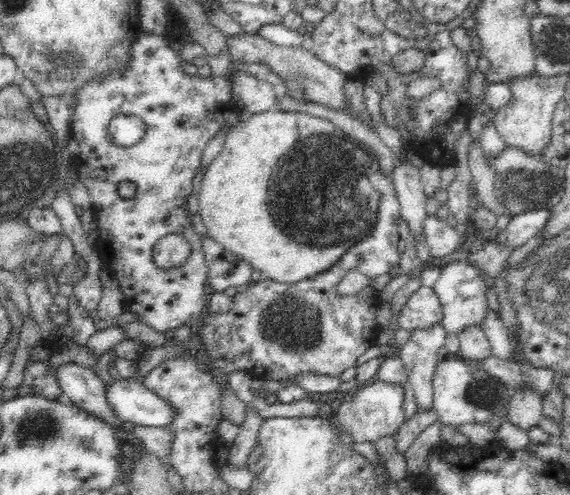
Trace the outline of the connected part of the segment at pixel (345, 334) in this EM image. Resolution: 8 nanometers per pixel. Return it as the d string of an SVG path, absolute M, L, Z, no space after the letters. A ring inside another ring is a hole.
M381 168L375 169L371 174L370 184L378 191L378 216L374 228L371 228L368 236L364 236L362 240L347 248L346 253L331 268L296 283L280 283L265 278L252 282L246 292L236 293L233 296L234 302L228 314L212 314L204 320L200 336L208 350L209 365L212 368L216 368L220 374L245 370L253 378L263 380L282 381L300 372L339 376L346 368L356 365L358 356L362 356L375 343L380 332L375 318L375 313L381 304L378 283L391 269L399 267L401 254L397 249L399 235L396 220L401 216L394 185ZM354 269L364 274L372 284L362 288L353 296L340 296L336 287Z

